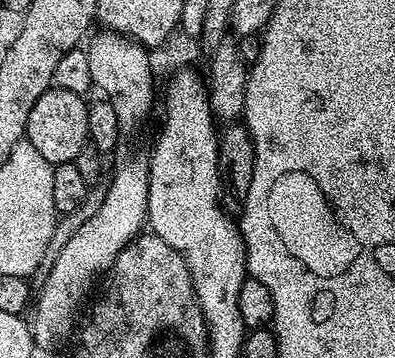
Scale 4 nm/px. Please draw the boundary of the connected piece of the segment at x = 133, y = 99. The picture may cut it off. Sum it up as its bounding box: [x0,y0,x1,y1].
[84,29,154,132]

